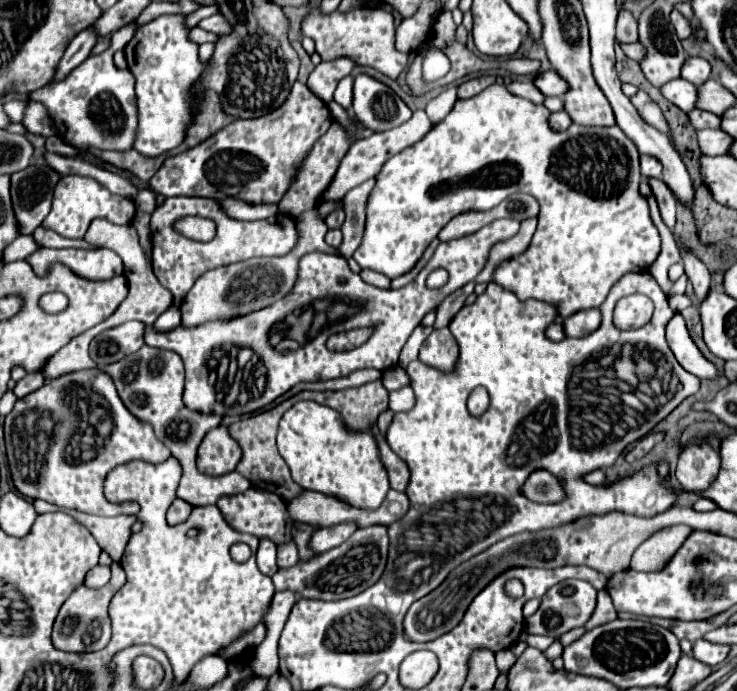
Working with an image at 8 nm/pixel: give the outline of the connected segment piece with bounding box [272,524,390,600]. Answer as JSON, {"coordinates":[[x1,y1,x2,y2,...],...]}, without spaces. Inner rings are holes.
{"coordinates":[[368,526,356,530,344,544,308,560,308,562,298,562,292,568,280,568,274,576,272,582,276,590,292,590,300,598,316,598,316,600,340,600,340,598,350,598,372,584,380,580,386,560,388,560,388,532,386,526]]}

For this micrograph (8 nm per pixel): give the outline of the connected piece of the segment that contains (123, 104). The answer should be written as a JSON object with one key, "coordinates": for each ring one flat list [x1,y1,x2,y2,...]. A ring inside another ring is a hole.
{"coordinates":[[112,38,112,46,98,56,88,56,80,66,76,66,64,80,50,82,44,88,32,92,30,100,36,100,48,108,52,120,56,120,58,136,84,150,132,150,138,128,136,112,136,92,134,76,130,70,120,70,114,66,112,56,122,42],[116,44,116,46,114,46]]}

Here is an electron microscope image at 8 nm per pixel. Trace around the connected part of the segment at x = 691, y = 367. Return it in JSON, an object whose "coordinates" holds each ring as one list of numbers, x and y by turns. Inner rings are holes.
{"coordinates":[[674,314,674,318,668,322,666,340,684,370,688,370,690,374,694,374,698,378,716,378,718,376,718,368,710,360,704,358,704,354,698,350,698,346,690,338,682,314]]}

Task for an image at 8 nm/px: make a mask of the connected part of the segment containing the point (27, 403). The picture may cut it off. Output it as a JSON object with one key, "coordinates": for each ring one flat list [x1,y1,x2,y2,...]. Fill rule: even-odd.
{"coordinates":[[100,368,78,370,78,372,64,374,60,378,52,378,42,388,20,398,16,406,12,408,12,412,6,416,4,436,6,436,6,452,8,452,12,480,26,498,32,498,32,500,42,498,60,508,76,508,76,510,82,510,88,514,100,514,100,516,140,512,138,502,112,504,110,500,106,500,104,480,112,468,116,468,118,464,126,464,130,460,144,460,144,462,156,464,156,462,164,462,170,456,168,448,160,440,156,440,152,426,142,424,124,408,122,400,116,394,112,378],[32,410,42,412,50,416,52,420,52,434,48,436,48,442,50,442,48,448,36,448,36,426,40,424,32,422]]}

